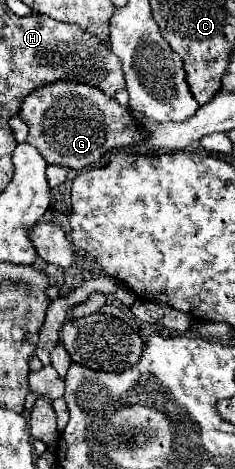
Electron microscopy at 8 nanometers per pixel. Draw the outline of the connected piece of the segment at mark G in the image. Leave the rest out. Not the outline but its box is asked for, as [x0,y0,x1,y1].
[20,82,140,172]

